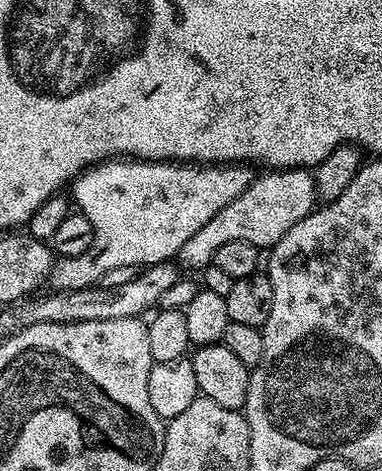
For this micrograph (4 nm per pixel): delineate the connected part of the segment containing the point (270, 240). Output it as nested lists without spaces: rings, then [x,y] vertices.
[[[308,168],[294,170],[277,170],[264,172],[261,176],[253,177],[252,183],[238,196],[238,200],[230,200],[218,216],[214,216],[203,228],[198,228],[186,244],[182,244],[178,255],[178,262],[185,271],[203,271],[205,266],[211,266],[214,260],[214,252],[223,246],[258,246],[271,248],[313,210],[317,209],[318,199],[316,185],[312,179],[313,171]]]

